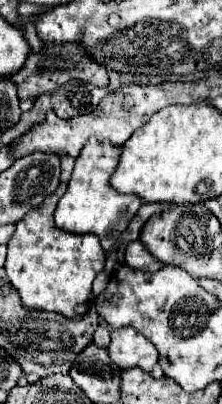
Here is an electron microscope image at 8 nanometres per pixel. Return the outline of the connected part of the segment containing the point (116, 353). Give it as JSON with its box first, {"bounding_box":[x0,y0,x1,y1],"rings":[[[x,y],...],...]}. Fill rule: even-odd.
{"bounding_box":[107,327,157,371],"rings":[[[121,327],[111,331],[111,345],[107,347],[109,357],[113,363],[117,363],[121,369],[129,367],[141,367],[145,371],[151,371],[157,363],[157,347],[149,343],[149,339],[141,333],[137,333],[133,327]]]}

